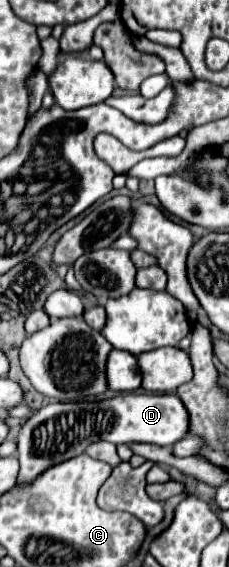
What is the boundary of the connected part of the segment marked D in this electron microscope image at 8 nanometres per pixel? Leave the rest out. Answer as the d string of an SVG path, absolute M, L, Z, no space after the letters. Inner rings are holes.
M123 393L113 399L103 401L83 401L83 403L51 403L39 409L37 415L25 421L17 439L17 457L21 463L17 481L31 481L35 473L55 465L57 461L67 461L69 457L81 455L85 447L97 439L111 443L155 443L155 445L175 445L185 435L189 435L189 413L177 395L159 393Z

